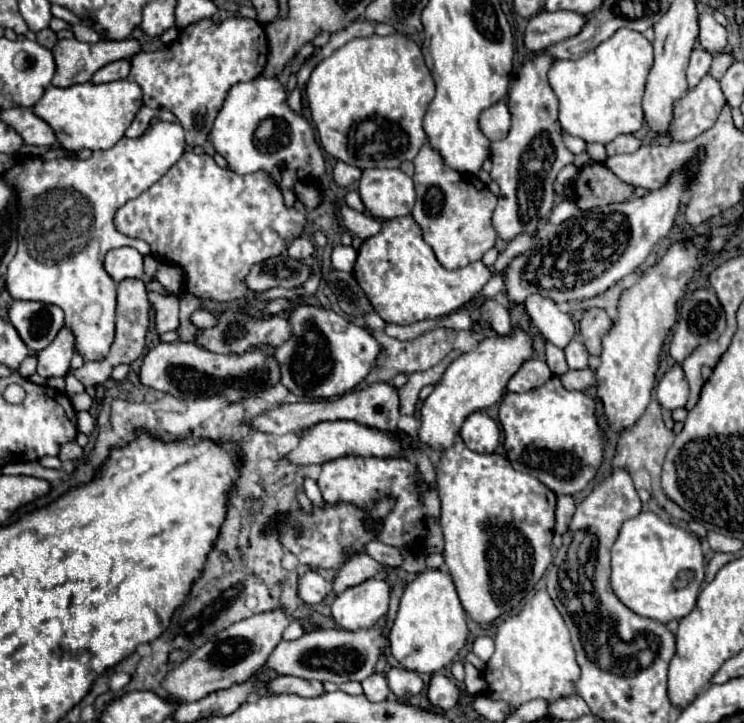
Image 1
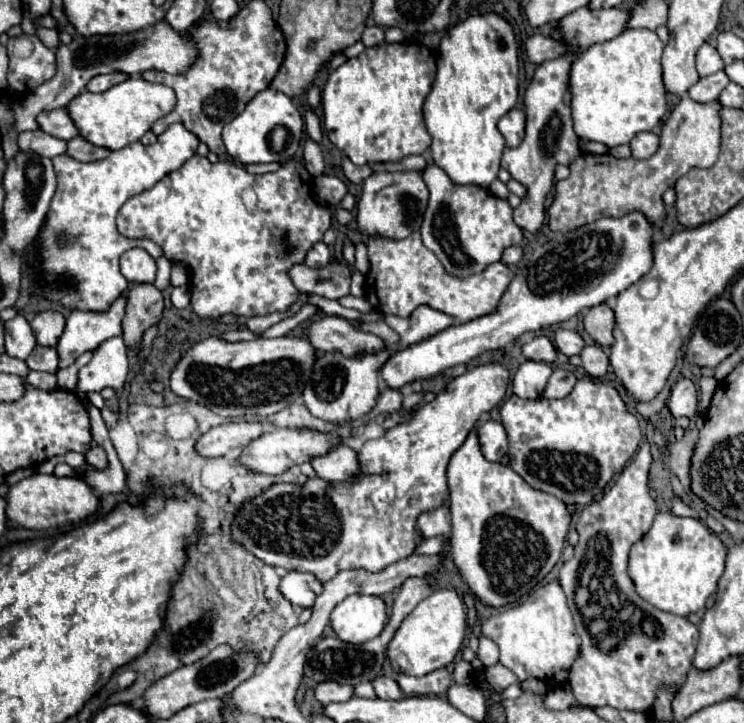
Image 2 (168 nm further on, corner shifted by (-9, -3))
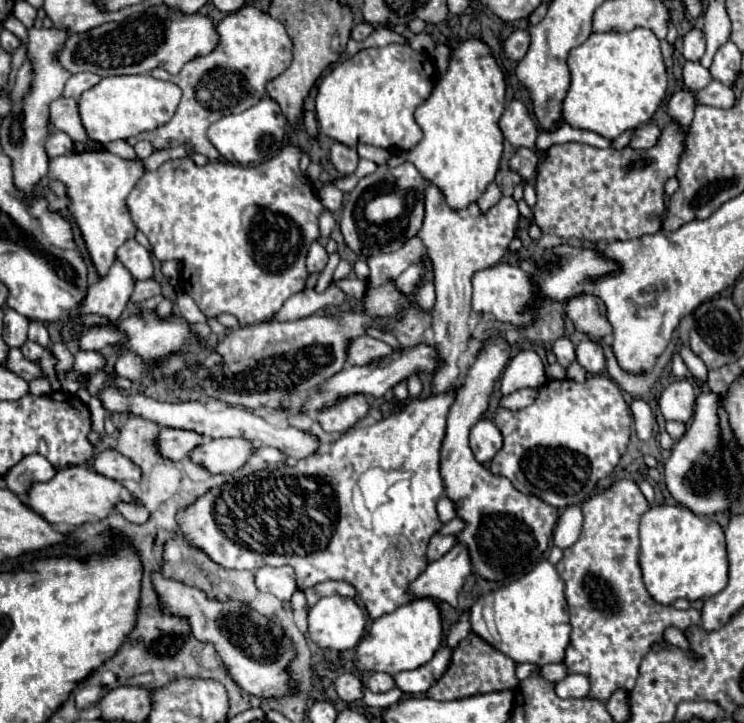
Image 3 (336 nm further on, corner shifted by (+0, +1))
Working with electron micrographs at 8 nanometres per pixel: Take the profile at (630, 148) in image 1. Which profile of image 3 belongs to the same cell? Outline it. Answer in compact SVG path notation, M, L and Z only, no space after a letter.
M644 124L644 126L640 126L634 132L634 138L632 138L630 146L632 148L644 148L644 150L648 150L648 148L652 148L658 142L658 138L660 138L660 128L654 126L654 124Z

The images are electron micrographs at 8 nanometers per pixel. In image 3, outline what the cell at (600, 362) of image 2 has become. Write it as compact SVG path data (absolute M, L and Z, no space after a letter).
M582 340L576 346L576 358L580 362L580 366L590 372L590 374L598 374L604 370L606 360L604 360L604 350L600 344L596 344L594 340Z

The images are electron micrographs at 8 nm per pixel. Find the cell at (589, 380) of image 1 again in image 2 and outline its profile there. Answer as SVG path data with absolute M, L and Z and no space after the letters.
M559 368L553 372L551 382L547 384L547 390L543 392L543 396L545 398L565 398L567 394L571 394L575 382L577 382L577 378L573 372Z

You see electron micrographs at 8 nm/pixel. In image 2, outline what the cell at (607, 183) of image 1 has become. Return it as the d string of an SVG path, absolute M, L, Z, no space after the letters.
M681 96L679 104L673 108L671 116L663 124L661 144L655 156L649 160L617 160L611 154L579 154L571 162L571 176L557 182L555 202L549 206L549 228L553 232L575 230L587 222L599 220L603 216L619 218L633 210L643 212L653 224L661 222L665 216L665 204L661 194L671 188L679 176L689 168L711 168L717 162L719 154L719 136L721 136L721 104L713 102L695 102L689 96Z

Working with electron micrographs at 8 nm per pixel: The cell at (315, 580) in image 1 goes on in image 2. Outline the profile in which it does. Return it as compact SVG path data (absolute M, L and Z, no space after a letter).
M289 572L283 576L279 590L293 606L313 608L315 598L323 592L323 584L309 572Z

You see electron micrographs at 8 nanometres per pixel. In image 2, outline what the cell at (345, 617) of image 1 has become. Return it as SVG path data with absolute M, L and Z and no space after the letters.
M353 594L331 612L331 626L343 642L363 644L375 638L387 620L387 606L379 596Z

